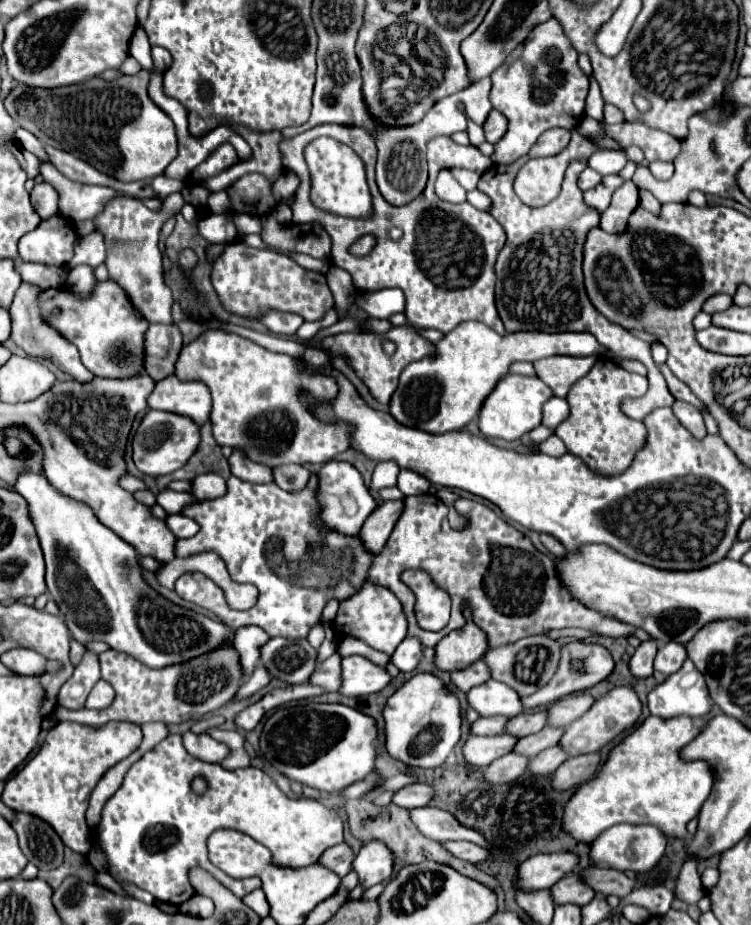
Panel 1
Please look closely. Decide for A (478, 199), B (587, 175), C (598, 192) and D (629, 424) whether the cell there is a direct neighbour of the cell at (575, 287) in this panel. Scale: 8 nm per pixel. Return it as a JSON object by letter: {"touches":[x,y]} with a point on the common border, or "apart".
{"A":{"touches":[487,196]},"B":{"touches":[577,180]},"C":{"touches":[589,206]},"D":{"touches":[634,397]}}

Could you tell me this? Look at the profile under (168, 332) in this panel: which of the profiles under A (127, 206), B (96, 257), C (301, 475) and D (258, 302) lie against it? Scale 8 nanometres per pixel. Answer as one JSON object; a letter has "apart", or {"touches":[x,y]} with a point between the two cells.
{"A":{"touches":[162,322]},"B":"apart","C":"apart","D":"apart"}

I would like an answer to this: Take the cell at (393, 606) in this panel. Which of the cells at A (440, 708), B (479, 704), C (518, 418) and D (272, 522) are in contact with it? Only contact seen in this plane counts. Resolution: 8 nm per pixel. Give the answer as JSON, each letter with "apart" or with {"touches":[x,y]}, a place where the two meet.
{"A":"apart","B":"apart","C":"apart","D":{"touches":[355,593]}}

